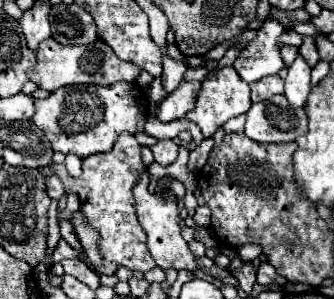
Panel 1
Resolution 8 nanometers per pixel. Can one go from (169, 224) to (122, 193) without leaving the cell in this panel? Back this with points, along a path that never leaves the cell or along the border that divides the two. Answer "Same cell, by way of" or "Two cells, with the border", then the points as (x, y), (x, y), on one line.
Two cells, with the border (145, 166), (144, 173), (142, 173), (140, 178), (137, 178), (132, 193), (135, 199), (138, 221), (146, 232), (148, 249), (157, 265)

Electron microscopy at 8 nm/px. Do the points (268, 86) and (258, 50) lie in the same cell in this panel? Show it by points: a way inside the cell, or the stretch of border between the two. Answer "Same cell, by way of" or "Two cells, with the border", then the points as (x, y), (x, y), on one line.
Two cells, with the border (249, 84), (256, 81), (260, 81), (260, 79), (263, 79), (264, 77), (278, 74)

